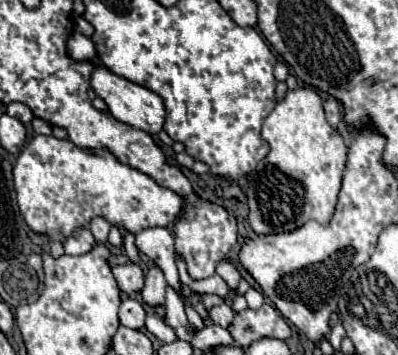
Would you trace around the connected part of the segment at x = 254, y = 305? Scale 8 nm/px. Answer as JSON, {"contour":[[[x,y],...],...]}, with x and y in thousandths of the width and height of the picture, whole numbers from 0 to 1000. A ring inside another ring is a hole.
{"contour":[[[623,814],[623,820],[613,825],[613,842],[623,848],[623,865],[628,865],[628,870],[653,870],[658,854],[663,854],[658,825],[643,820],[643,814]]]}

